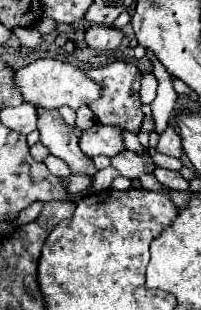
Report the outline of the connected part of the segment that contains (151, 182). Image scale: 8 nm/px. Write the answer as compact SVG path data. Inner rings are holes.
M142 173L140 183L142 183L144 189L152 189L152 191L164 191L166 189L166 187L160 185L160 181L154 177L154 173Z

